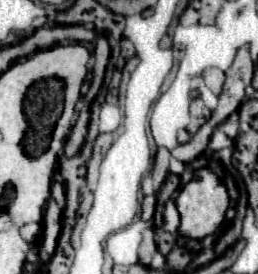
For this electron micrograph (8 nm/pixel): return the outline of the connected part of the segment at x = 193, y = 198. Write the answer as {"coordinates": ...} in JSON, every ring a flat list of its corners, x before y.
{"coordinates":[[200,169,196,173,194,181,190,181,188,185,182,187,182,191,176,199,176,207,180,211,178,233,188,239,204,239,222,225,226,209,228,209,228,193,226,193,226,187,222,185,222,181,210,169]]}

